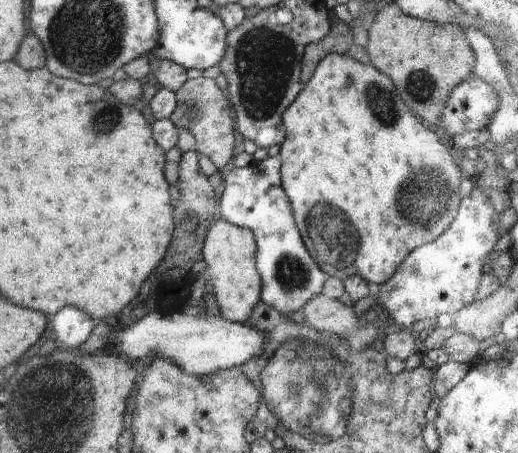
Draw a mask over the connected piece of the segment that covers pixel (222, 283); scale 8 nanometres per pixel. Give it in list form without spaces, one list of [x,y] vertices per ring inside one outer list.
[[[218,219],[210,230],[207,244],[204,245],[204,262],[212,281],[211,294],[222,318],[232,323],[243,324],[262,300],[262,279],[259,273],[256,273],[258,267],[254,259],[254,253],[258,253],[258,247],[254,243],[255,235],[250,229],[232,225],[224,219]]]

